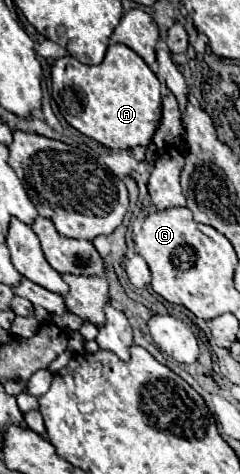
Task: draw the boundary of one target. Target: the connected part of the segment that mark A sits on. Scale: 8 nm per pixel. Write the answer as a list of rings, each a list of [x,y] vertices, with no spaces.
[[[110,44],[102,64],[86,66],[74,56],[52,64],[52,88],[60,94],[60,112],[78,132],[112,148],[148,146],[162,118],[160,82],[148,64],[128,46]]]

